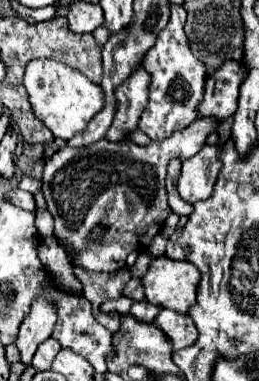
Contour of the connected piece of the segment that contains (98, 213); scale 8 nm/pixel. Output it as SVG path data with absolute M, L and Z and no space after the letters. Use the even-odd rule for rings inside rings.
M200 117L192 125L188 125L182 131L176 131L166 141L152 141L146 147L140 147L132 141L112 143L108 139L102 139L90 147L74 149L74 147L62 147L58 149L50 159L46 159L44 167L44 197L48 203L48 211L54 215L54 231L58 235L60 245L78 249L78 265L82 265L88 271L118 271L120 267L126 267L126 257L132 251L146 249L146 245L152 243L152 237L160 233L164 227L166 217L172 213L166 201L166 167L172 159L182 161L196 155L198 149L206 143L208 135L220 127L220 121L216 117ZM96 223L102 223L108 227L108 231L102 237L100 247L92 247L90 231Z

